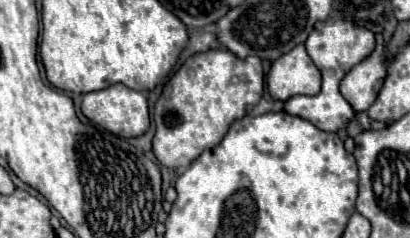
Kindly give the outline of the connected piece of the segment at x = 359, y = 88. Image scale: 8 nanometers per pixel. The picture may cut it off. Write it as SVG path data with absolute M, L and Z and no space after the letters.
M376 34L375 39L376 50L370 54L370 58L354 66L340 82L340 94L354 108L354 112L364 112L374 104L374 98L378 96L378 90L382 88L382 78L386 78L386 70L382 70L384 66L383 35Z

